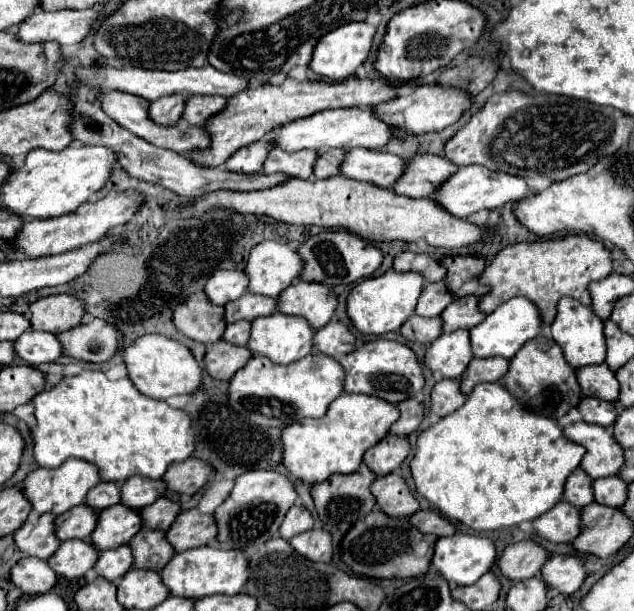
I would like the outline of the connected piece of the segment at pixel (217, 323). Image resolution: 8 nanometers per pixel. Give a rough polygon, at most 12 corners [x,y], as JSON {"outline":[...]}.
{"outline":[[195,292],[175,310],[181,334],[217,342],[227,326],[223,306]]}

